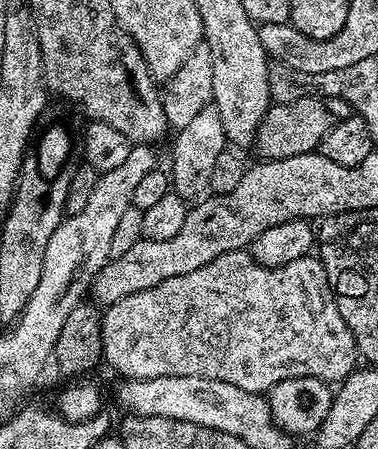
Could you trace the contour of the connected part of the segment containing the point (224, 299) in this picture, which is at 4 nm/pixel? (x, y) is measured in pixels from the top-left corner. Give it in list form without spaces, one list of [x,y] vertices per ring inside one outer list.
[[[248,250],[223,253],[223,257],[215,257],[215,261],[203,265],[203,269],[195,269],[183,277],[170,277],[167,281],[160,283],[160,285],[155,285],[155,289],[143,289],[143,293],[131,293],[131,297],[123,297],[123,301],[115,301],[114,303],[108,304],[108,306],[104,308],[101,316],[101,332],[103,333],[104,362],[106,364],[110,363],[110,365],[118,371],[118,376],[126,379],[150,379],[151,377],[211,377],[219,381],[228,381],[231,385],[239,385],[239,389],[247,389],[248,391],[256,391],[258,393],[268,393],[279,381],[287,381],[294,377],[315,377],[316,379],[325,380],[325,382],[330,385],[337,385],[340,384],[342,379],[347,378],[359,363],[355,337],[351,333],[351,329],[347,329],[347,321],[343,321],[343,317],[339,317],[337,296],[333,294],[333,286],[329,284],[327,273],[323,269],[320,258],[317,257],[306,257],[299,261],[291,261],[291,265],[283,265],[282,267],[264,267],[263,265],[259,265],[259,261],[253,259],[253,256],[249,254]]]

